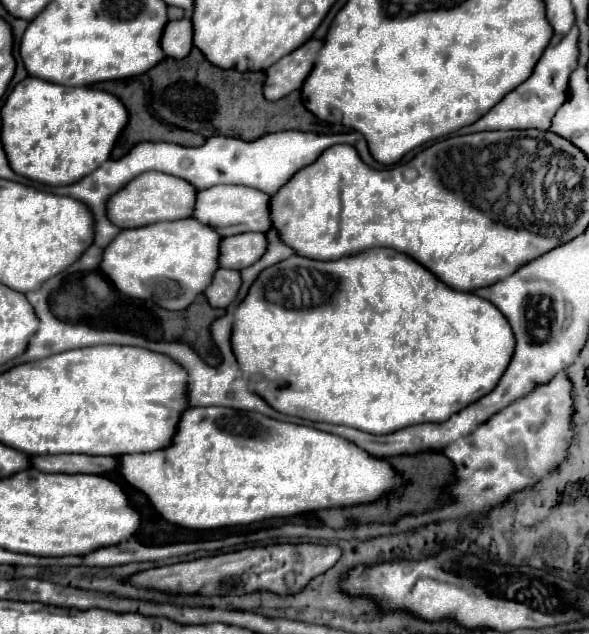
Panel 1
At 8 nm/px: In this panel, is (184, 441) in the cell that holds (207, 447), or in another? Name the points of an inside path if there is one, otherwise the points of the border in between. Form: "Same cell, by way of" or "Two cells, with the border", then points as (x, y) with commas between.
Same cell, by way of (188, 431)

